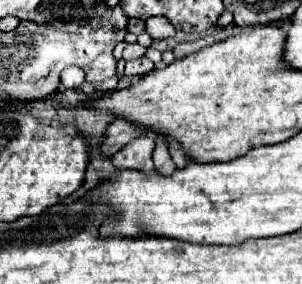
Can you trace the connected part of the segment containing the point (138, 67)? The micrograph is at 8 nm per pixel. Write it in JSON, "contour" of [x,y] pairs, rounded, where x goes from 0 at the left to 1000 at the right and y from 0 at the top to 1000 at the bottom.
{"contour":[[[467,201],[467,208],[447,208],[447,215],[421,215],[414,264],[421,271],[467,271],[467,264],[493,257],[507,236],[513,236],[507,215],[493,215],[487,201]]]}

